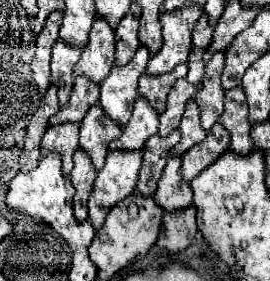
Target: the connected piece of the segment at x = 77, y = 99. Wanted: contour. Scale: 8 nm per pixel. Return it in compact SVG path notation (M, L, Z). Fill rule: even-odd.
M76 77L68 105L62 107L54 117L50 117L50 125L60 125L60 123L80 125L88 109L98 103L98 93L100 93L98 85L90 85L90 81L82 81L82 77Z

